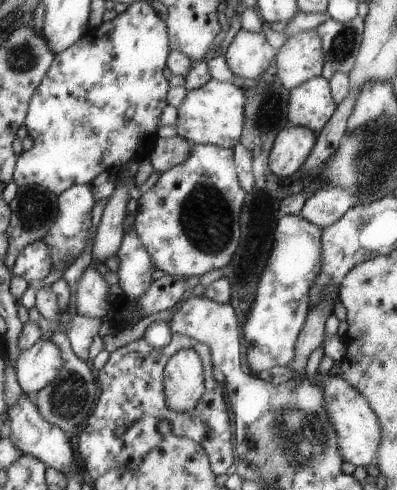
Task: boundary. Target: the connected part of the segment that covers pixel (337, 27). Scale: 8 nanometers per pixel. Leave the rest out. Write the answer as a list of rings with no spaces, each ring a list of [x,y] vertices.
[[[356,15],[349,21],[330,18],[315,28],[322,40],[325,63],[321,75],[324,78],[332,78],[336,72],[350,74],[360,52],[364,27],[365,18]]]

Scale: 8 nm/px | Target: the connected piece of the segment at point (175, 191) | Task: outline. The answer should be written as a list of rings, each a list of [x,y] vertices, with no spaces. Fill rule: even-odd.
[[[192,143],[186,160],[163,172],[157,183],[137,200],[134,228],[146,252],[152,257],[154,268],[167,275],[186,278],[201,277],[210,270],[228,266],[240,244],[240,221],[246,193],[237,177],[232,148]]]

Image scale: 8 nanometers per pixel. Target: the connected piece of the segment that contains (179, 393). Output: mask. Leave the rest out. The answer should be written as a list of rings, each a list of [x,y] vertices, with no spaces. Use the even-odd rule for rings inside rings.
[[[182,348],[164,368],[164,396],[168,408],[190,412],[205,391],[203,362],[192,348]]]

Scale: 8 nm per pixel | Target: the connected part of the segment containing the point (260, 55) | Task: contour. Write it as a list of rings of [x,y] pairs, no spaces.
[[[240,29],[229,44],[225,57],[230,70],[243,81],[262,76],[276,53],[262,32]]]

